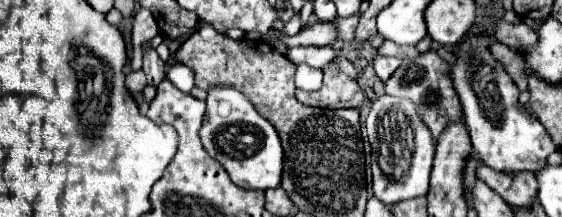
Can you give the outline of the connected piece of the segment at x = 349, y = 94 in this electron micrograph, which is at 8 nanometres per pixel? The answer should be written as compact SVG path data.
M328 65L324 71L324 83L320 91L306 93L296 91L296 99L308 107L324 107L324 109L342 109L342 107L354 107L360 109L364 103L362 89L354 79L340 73L334 65Z

